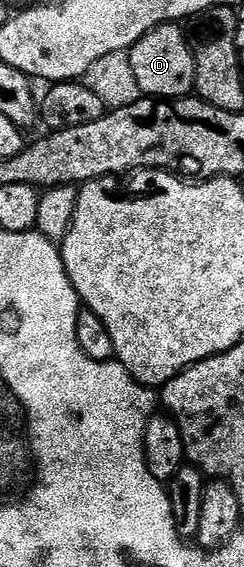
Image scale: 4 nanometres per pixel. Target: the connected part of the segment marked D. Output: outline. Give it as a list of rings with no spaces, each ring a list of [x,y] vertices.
[[[181,23],[161,24],[152,29],[130,49],[132,71],[143,97],[160,100],[179,100],[194,92],[196,62],[194,48]]]

